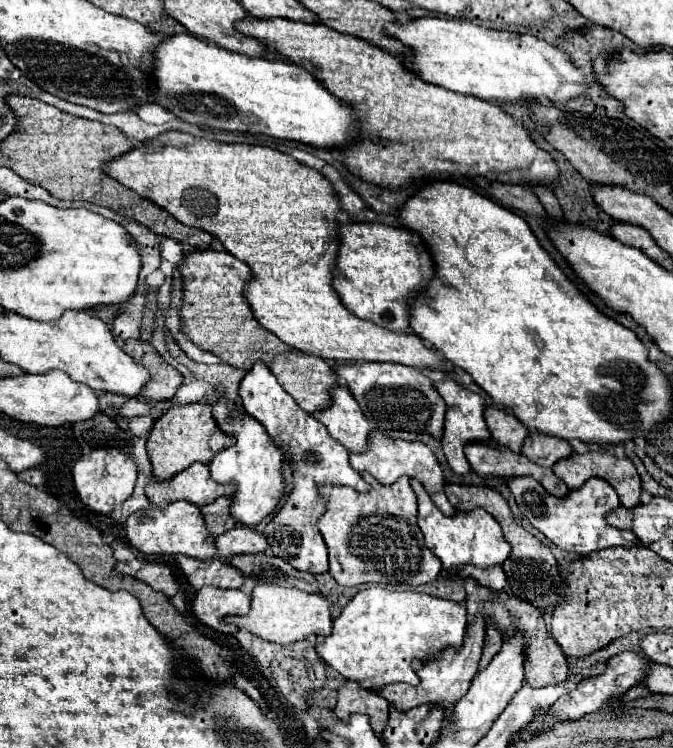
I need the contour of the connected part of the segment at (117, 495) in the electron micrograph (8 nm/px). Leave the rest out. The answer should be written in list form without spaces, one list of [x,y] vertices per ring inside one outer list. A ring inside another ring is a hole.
[[[101,448],[93,450],[87,458],[81,458],[73,466],[73,484],[79,494],[79,500],[83,506],[95,514],[109,514],[117,506],[121,506],[131,494],[137,480],[137,468],[131,460],[131,456],[125,456],[117,448]]]

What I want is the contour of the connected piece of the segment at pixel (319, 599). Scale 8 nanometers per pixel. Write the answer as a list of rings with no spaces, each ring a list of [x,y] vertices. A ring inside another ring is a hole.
[[[257,584],[251,596],[251,610],[245,616],[227,616],[227,624],[235,624],[239,630],[247,630],[257,638],[275,644],[291,644],[313,636],[331,634],[331,610],[325,596],[307,594],[297,588],[281,588]]]

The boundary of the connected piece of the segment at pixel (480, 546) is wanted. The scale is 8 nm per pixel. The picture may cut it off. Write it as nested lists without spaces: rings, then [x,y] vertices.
[[[411,480],[411,488],[417,494],[417,504],[419,504],[419,528],[423,532],[427,548],[441,560],[445,570],[461,570],[463,566],[479,566],[479,568],[489,568],[489,566],[501,566],[509,552],[511,546],[507,544],[501,526],[491,518],[481,508],[475,508],[473,512],[457,512],[455,516],[445,516],[429,498],[425,488],[421,486],[419,480]]]

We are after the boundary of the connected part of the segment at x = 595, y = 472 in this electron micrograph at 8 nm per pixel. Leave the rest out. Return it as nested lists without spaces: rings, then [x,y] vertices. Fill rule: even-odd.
[[[591,450],[591,452],[585,452],[585,454],[573,452],[569,458],[559,460],[553,466],[553,472],[567,484],[569,490],[575,490],[575,488],[583,486],[589,478],[597,476],[597,478],[607,480],[617,490],[619,500],[625,508],[635,508],[641,502],[641,478],[639,478],[633,462],[629,458],[617,458],[613,450]]]

